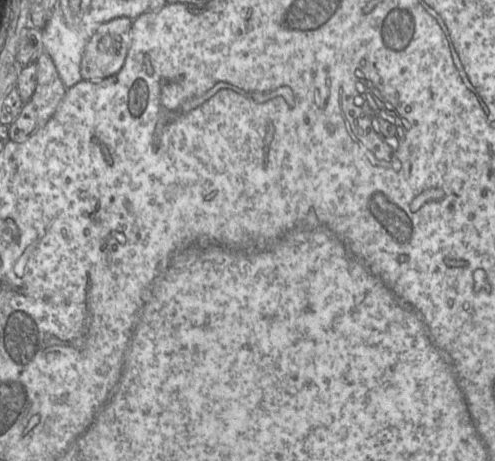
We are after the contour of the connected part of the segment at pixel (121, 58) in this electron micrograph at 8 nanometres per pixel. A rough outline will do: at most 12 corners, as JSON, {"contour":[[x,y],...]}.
{"contour":[[119,17],[96,30],[81,60],[83,80],[121,70],[132,22]]}

